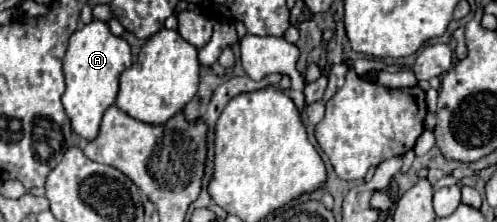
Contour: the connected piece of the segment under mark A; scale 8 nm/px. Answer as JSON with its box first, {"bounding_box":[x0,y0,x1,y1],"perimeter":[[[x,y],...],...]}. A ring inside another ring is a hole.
{"bounding_box":[62,20,132,140],"perimeter":[[[92,20],[84,28],[70,36],[66,56],[62,58],[62,72],[66,78],[66,90],[62,94],[62,106],[72,122],[72,130],[84,138],[94,140],[100,130],[102,114],[114,104],[118,94],[120,74],[132,64],[130,46],[124,38],[114,36],[106,22]]]}

